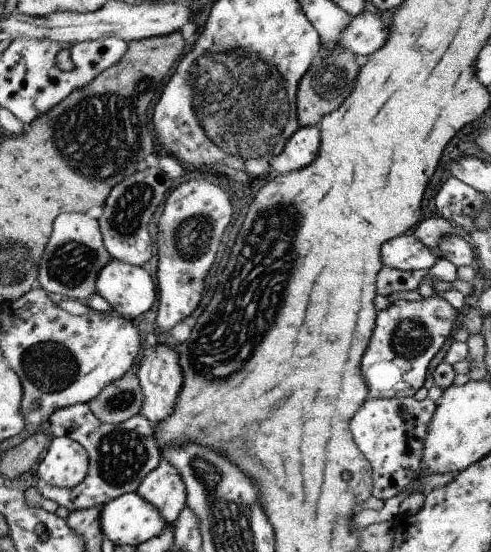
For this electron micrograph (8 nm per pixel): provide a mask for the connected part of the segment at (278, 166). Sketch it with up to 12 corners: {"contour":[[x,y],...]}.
{"contour":[[300,127],[270,161],[271,173],[305,168],[319,150],[319,130]]}

